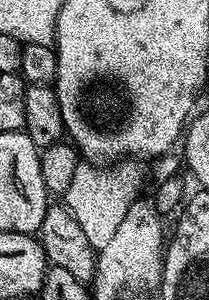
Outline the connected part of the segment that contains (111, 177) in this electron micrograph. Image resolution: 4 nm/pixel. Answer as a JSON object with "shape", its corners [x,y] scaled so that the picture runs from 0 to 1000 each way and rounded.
{"shape":[[[373,557],[354,570],[354,610],[335,610],[325,633],[297,647],[321,707],[364,733],[373,757],[392,757],[411,797],[469,837],[541,793],[584,747],[584,730],[598,730],[622,683],[651,670],[675,640],[665,583],[632,563],[574,560],[593,557],[536,557],[512,570],[464,570],[440,557]]]}

